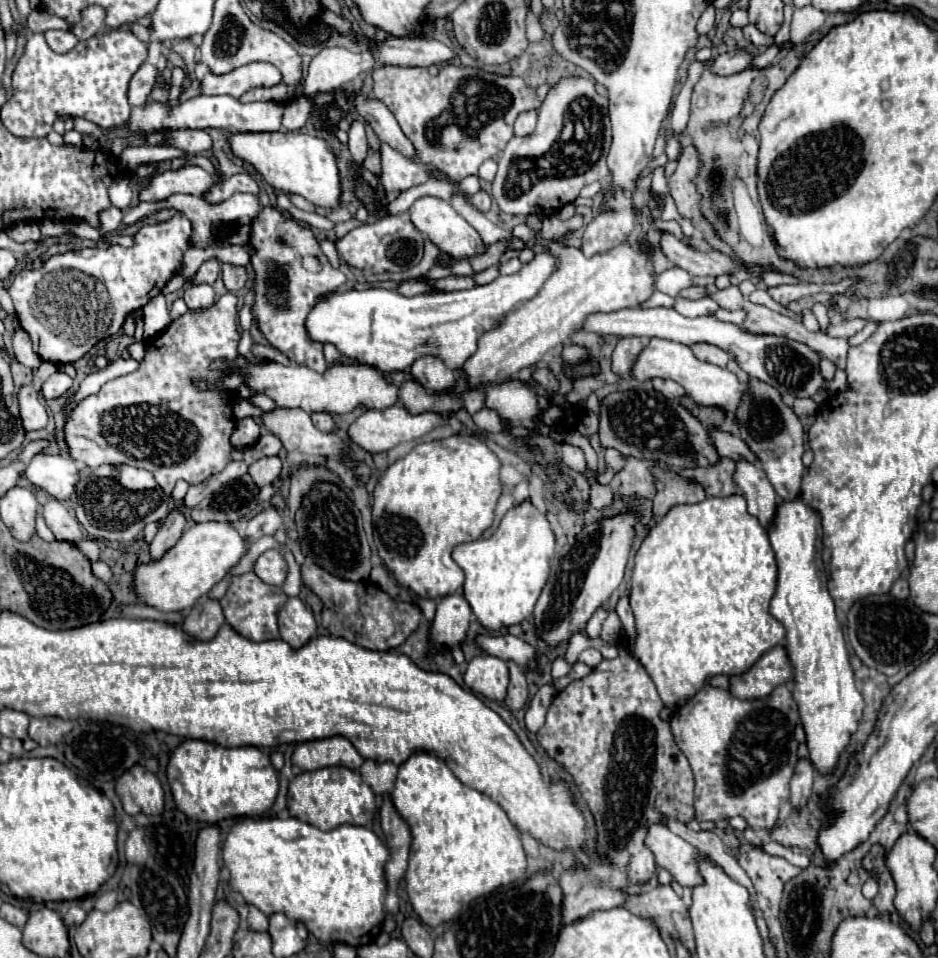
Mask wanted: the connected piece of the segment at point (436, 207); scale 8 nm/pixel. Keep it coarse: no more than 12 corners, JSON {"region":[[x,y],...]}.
{"region":[[437,197],[417,199],[413,225],[453,259],[473,259],[487,245]]}

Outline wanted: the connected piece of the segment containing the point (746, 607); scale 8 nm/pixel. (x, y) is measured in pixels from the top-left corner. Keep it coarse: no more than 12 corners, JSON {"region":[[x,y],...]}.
{"region":[[743,495],[641,543],[633,655],[669,709],[785,639]]}

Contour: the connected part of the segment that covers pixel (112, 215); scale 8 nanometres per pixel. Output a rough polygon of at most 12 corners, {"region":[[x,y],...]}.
{"region":[[111,207],[101,215],[101,223],[105,223],[105,231],[111,233],[119,229],[123,211]]}

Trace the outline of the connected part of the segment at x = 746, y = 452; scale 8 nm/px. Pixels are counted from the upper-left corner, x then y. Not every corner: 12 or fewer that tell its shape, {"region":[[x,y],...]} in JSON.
{"region":[[711,429],[721,457],[757,463],[757,455],[739,435]]}

